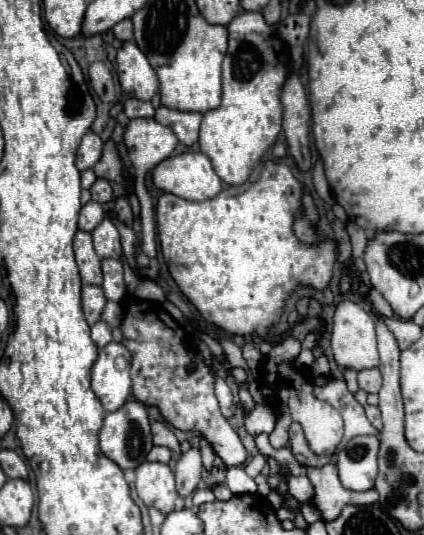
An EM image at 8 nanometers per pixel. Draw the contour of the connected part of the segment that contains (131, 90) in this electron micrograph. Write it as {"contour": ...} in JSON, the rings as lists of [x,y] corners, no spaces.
{"contour":[[[132,40],[124,42],[118,50],[116,64],[120,86],[128,96],[134,96],[138,100],[150,100],[158,92],[158,76],[148,58]]]}

